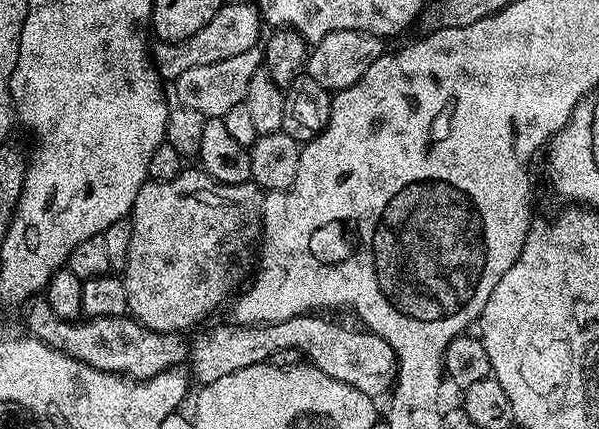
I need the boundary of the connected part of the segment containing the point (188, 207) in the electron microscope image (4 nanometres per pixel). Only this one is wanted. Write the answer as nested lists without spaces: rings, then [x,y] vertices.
[[[182,170],[180,174],[170,180],[155,180],[143,185],[133,203],[131,213],[131,223],[133,226],[131,250],[129,251],[129,257],[125,263],[125,271],[123,273],[125,289],[127,290],[128,315],[138,320],[144,328],[149,328],[153,332],[184,333],[186,331],[185,328],[195,327],[200,320],[207,319],[216,308],[223,307],[225,303],[226,307],[234,293],[242,287],[241,279],[248,272],[250,275],[251,265],[254,263],[255,253],[259,248],[258,241],[261,239],[261,210],[264,206],[265,196],[262,189],[258,188],[256,184],[252,182],[248,184],[220,184],[218,180],[213,180],[206,172],[200,170],[194,170],[194,172]]]

